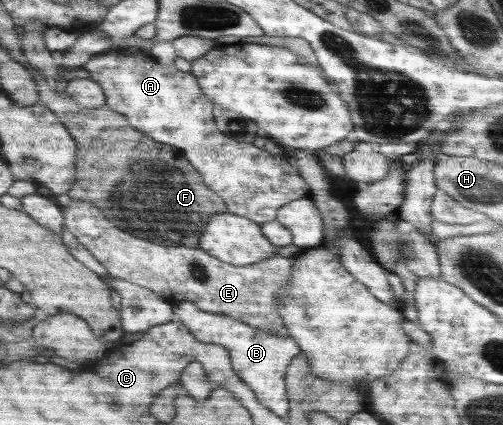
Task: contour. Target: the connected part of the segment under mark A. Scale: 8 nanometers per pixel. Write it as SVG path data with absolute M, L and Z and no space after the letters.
M120 50L99 53L99 55L91 56L88 61L89 63L84 65L83 73L80 75L89 75L93 81L101 85L109 110L125 115L127 121L135 129L147 133L151 139L183 150L184 159L199 171L204 184L223 198L227 212L264 224L276 219L279 207L306 197L309 193L308 183L296 172L295 166L289 164L287 158L271 155L252 143L238 142L217 129L212 116L214 104L199 91L197 78L193 77L191 72L177 70L175 64L165 67L149 54L131 55L124 54Z

